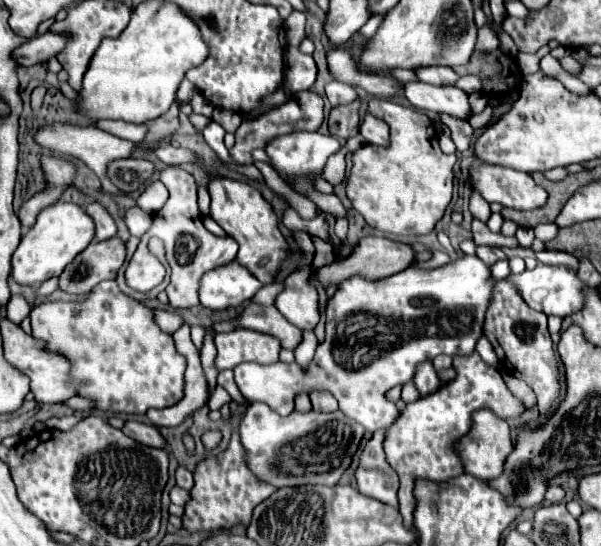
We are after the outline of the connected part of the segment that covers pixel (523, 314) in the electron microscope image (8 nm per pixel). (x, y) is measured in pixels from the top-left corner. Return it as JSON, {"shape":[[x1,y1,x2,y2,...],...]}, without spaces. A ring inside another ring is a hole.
{"shape":[[500,281,490,303,490,311,486,313,484,335,492,343,500,363,516,377,532,385,532,389,536,391,539,417,544,423,556,405,554,401,560,399,560,355,552,347,546,315,530,309,514,291,514,287,510,287,510,283]]}

